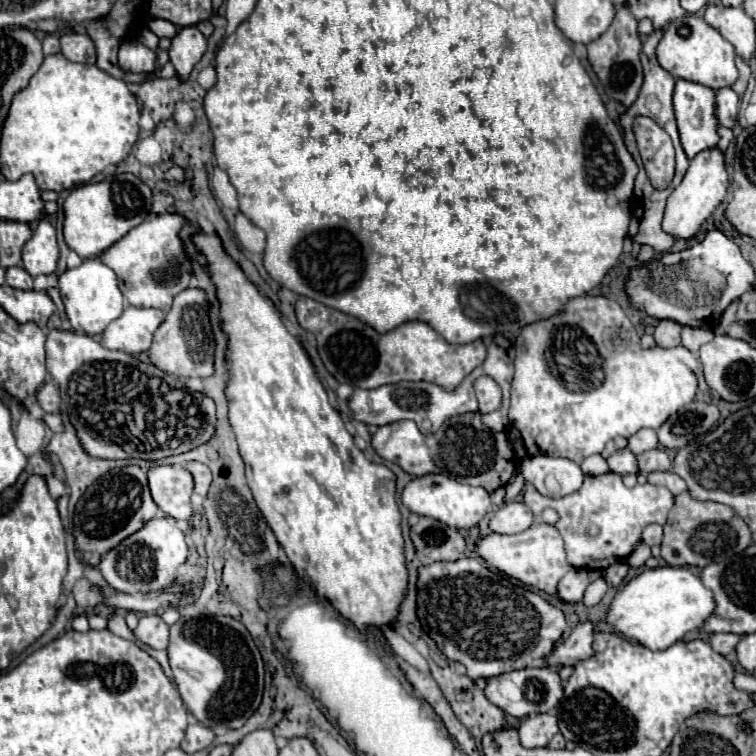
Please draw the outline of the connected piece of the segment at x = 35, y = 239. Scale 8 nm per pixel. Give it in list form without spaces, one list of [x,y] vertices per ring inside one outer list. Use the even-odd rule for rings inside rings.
[[[42,219],[36,227],[32,239],[22,249],[22,261],[24,269],[36,277],[36,275],[50,275],[56,271],[60,259],[60,249],[56,241],[56,229]]]

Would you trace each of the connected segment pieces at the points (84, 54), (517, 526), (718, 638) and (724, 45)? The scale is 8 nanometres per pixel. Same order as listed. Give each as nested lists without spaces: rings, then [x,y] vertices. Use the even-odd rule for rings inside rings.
[[[66,33],[60,37],[62,45],[62,55],[74,63],[96,63],[96,47],[94,41],[88,35],[80,33]]]
[[[506,503],[496,513],[492,513],[490,529],[494,533],[510,535],[510,533],[522,533],[532,523],[534,523],[534,515],[524,503]]]
[[[714,633],[714,635],[710,637],[710,645],[712,645],[718,653],[728,655],[728,653],[738,645],[740,639],[742,639],[742,637],[736,635],[736,633]]]
[[[684,15],[682,19],[672,21],[656,47],[656,55],[660,67],[676,79],[694,81],[712,89],[730,87],[738,79],[738,69],[734,65],[734,47],[714,27],[696,15]]]

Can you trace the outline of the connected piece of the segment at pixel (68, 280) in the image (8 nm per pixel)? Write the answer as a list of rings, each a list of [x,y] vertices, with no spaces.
[[[86,259],[80,267],[68,269],[60,275],[60,293],[66,307],[68,321],[74,331],[84,331],[86,335],[102,333],[110,321],[118,319],[126,309],[126,299],[118,289],[116,273],[102,263],[102,259]]]

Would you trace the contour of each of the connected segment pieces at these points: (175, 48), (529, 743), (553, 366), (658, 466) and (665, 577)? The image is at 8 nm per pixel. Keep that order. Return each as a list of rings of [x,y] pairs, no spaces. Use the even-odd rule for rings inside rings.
[[[184,27],[172,39],[170,61],[182,83],[188,79],[192,67],[202,59],[204,51],[206,51],[206,39],[196,27]]]
[[[544,713],[544,715],[530,715],[522,721],[518,733],[520,743],[524,747],[546,747],[548,741],[558,733],[558,719],[556,715]]]
[[[576,297],[572,301],[568,301],[568,305],[564,305],[564,309],[550,319],[542,319],[536,323],[526,325],[516,343],[516,373],[512,379],[512,391],[510,391],[510,411],[508,411],[508,419],[510,423],[522,433],[522,439],[526,443],[526,449],[530,453],[530,445],[534,445],[534,449],[538,447],[540,453],[550,455],[550,457],[566,457],[574,463],[582,463],[584,457],[590,457],[594,453],[602,453],[604,445],[608,441],[612,441],[614,437],[632,437],[634,433],[638,433],[644,427],[650,429],[658,429],[674,411],[678,411],[680,407],[692,403],[696,399],[696,391],[698,391],[698,369],[700,369],[700,361],[696,359],[694,353],[690,353],[684,345],[672,347],[672,349],[664,349],[664,347],[652,347],[652,349],[642,349],[638,343],[638,333],[634,329],[634,325],[630,323],[630,319],[626,317],[626,313],[622,311],[622,307],[606,297]]]
[[[652,449],[652,451],[644,451],[636,457],[638,461],[638,473],[642,475],[650,475],[654,471],[668,471],[670,469],[670,457],[664,449]]]
[[[656,567],[644,569],[616,593],[610,605],[608,623],[648,649],[664,651],[682,641],[690,631],[702,629],[706,619],[714,613],[714,607],[716,601],[712,591],[696,573],[684,567]]]

